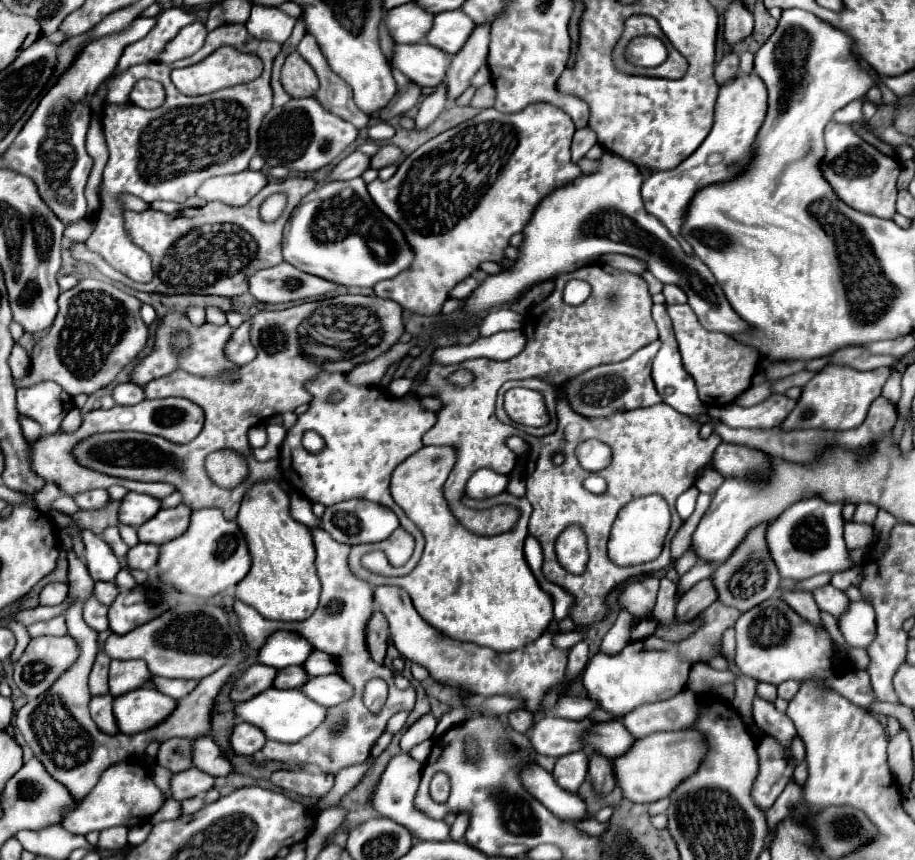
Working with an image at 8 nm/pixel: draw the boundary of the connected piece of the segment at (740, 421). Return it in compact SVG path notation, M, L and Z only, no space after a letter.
M771 394L767 400L743 408L739 404L729 404L723 408L709 408L709 418L723 422L729 428L777 428L795 408L795 400L785 394Z

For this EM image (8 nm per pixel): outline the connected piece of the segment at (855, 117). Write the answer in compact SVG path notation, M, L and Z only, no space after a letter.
M853 100L849 106L837 110L833 114L833 120L835 122L841 122L841 124L853 124L853 122L863 122L863 114L861 114L861 102Z

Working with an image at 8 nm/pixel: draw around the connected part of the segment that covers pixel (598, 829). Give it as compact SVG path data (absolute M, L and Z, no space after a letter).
M589 818L589 820L585 820L585 822L579 822L579 824L577 824L577 828L579 828L579 830L585 830L585 832L587 832L587 834L591 834L591 836L593 836L593 834L595 834L595 836L601 836L603 832L607 832L607 830L609 830L609 826L611 826L609 822L607 822L607 824L601 824L601 822L597 822L595 818Z

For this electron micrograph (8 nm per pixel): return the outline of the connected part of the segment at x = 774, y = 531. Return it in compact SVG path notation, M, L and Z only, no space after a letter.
M811 494L809 498L799 500L781 516L771 520L767 530L767 544L771 550L771 558L779 568L779 574L789 580L801 582L815 574L841 572L851 568L851 560L847 556L847 546L843 540L845 520L841 512L843 504L833 504L817 494Z

